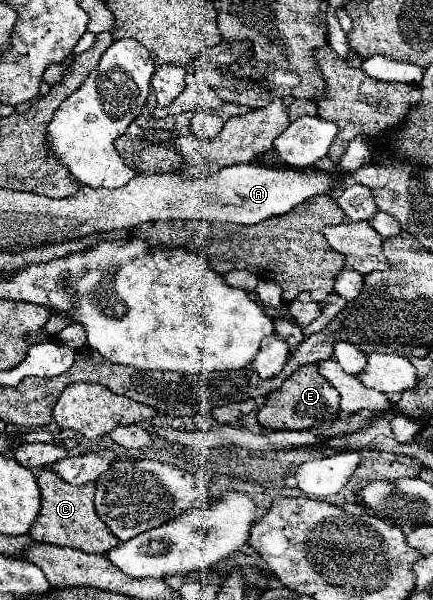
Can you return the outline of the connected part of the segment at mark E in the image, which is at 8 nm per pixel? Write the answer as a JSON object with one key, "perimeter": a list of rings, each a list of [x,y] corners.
{"perimeter":[[[318,364],[300,366],[276,392],[266,398],[264,408],[258,412],[258,422],[264,428],[272,430],[306,430],[314,428],[314,424],[334,422],[340,412],[340,396],[338,390],[324,378],[318,376]]]}

